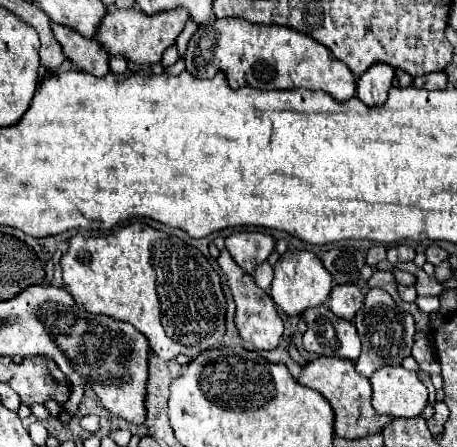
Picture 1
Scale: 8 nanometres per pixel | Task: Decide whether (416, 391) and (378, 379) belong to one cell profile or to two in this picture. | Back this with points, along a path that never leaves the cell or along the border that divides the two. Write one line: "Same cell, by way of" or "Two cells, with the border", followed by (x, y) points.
Same cell, by way of (397, 388)

